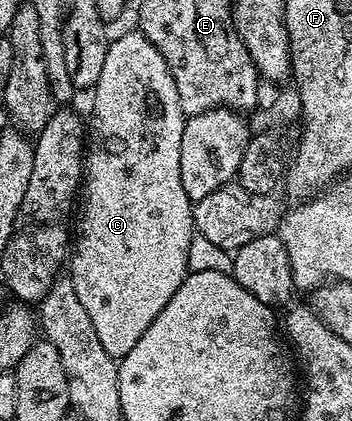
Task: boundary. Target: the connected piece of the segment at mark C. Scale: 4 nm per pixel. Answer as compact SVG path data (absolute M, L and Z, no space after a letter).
M139 31L125 33L122 37L114 36L109 42L107 59L103 63L103 72L99 74L96 85L91 90L93 96L93 129L87 133L87 152L83 157L83 201L85 206L80 206L81 230L75 233L75 248L71 253L71 260L67 265L68 276L73 279L75 295L79 295L79 303L87 310L87 315L91 319L91 324L95 327L95 335L99 335L99 343L103 343L103 351L111 355L114 359L120 359L143 339L143 331L155 323L159 311L171 303L171 295L179 291L179 287L184 283L189 273L187 263L187 251L191 247L191 239L195 236L193 224L194 202L190 201L187 191L183 191L183 179L179 175L179 143L183 143L183 127L186 123L186 116L181 110L179 103L179 91L163 55L148 41Z

